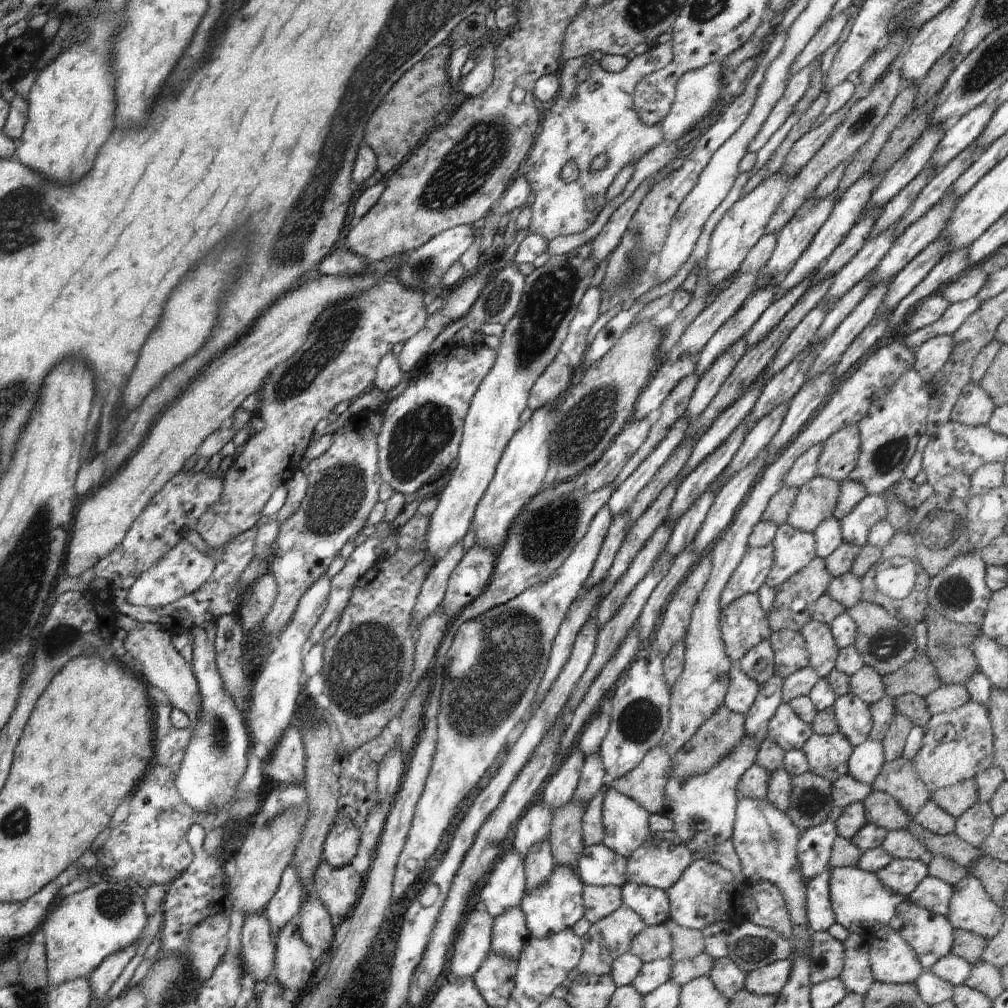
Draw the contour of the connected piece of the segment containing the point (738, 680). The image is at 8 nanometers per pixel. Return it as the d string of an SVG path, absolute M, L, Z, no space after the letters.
M731 666L729 672L730 684L728 692L726 692L724 705L726 705L732 712L746 715L748 709L758 694L760 685L746 676L738 666Z

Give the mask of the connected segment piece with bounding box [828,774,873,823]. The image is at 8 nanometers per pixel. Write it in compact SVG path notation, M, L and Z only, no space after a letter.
M850 774L840 776L840 778L832 782L833 808L830 810L828 822L835 823L846 806L856 802L862 803L864 798L872 791L871 785L854 780Z

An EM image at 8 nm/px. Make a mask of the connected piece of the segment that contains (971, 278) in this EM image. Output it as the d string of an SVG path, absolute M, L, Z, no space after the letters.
M980 265L965 270L956 282L949 283L942 293L942 298L946 298L950 304L974 298L982 290L984 282L988 280L988 275Z

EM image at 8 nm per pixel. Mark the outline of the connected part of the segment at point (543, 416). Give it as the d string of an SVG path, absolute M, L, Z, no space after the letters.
M550 402L534 410L531 418L516 431L504 449L494 478L479 500L472 519L471 526L474 526L474 534L476 534L475 544L480 544L482 548L490 548L490 546L501 548L508 538L508 530L514 518L528 504L528 500L544 488L544 478L551 468L548 440L552 429L552 410L554 404Z

